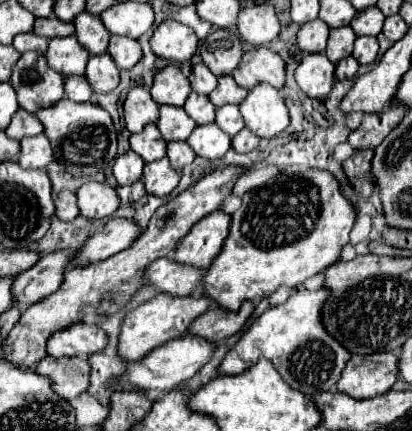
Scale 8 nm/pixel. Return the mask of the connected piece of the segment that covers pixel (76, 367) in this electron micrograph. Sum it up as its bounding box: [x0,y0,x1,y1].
[34,356,92,400]

